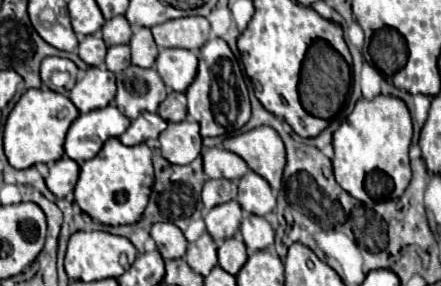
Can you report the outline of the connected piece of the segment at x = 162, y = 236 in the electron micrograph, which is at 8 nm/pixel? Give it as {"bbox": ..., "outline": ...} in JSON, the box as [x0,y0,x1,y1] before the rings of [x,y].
{"bbox":[152,222,188,260],"outline":[[[172,222],[152,226],[152,238],[156,240],[156,246],[158,246],[164,260],[184,258],[188,240],[184,238],[184,234],[178,226],[172,226]]]}

